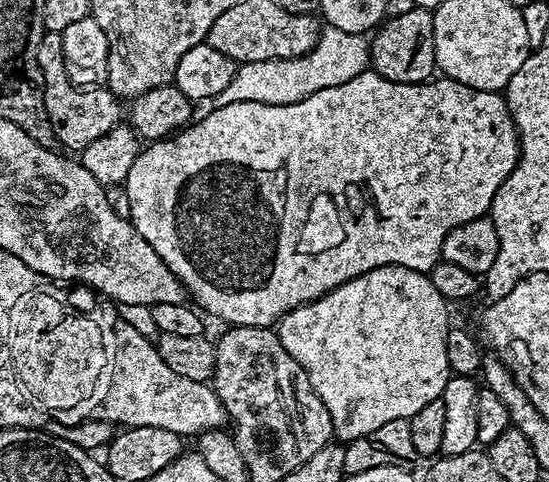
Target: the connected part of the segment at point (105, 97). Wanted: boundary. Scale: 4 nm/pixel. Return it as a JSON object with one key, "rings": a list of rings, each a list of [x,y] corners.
{"rings":[[[43,33],[40,48],[36,48],[36,60],[40,64],[40,72],[44,76],[44,108],[48,108],[48,120],[52,120],[52,132],[56,132],[59,147],[65,148],[67,151],[74,150],[70,152],[80,152],[85,146],[92,144],[92,140],[100,140],[100,136],[104,136],[112,127],[123,121],[123,103],[115,98],[109,88],[83,88],[74,86],[72,80],[68,80],[68,72],[64,72],[61,33]]]}

